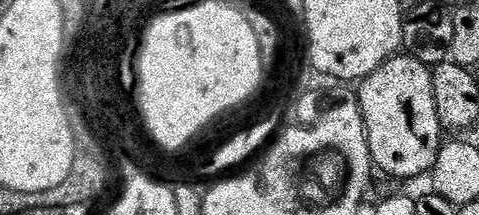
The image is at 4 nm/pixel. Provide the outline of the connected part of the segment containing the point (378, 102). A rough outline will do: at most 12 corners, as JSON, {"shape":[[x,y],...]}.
{"shape":[[393,56],[357,85],[379,173],[414,180],[444,143],[432,72]]}

